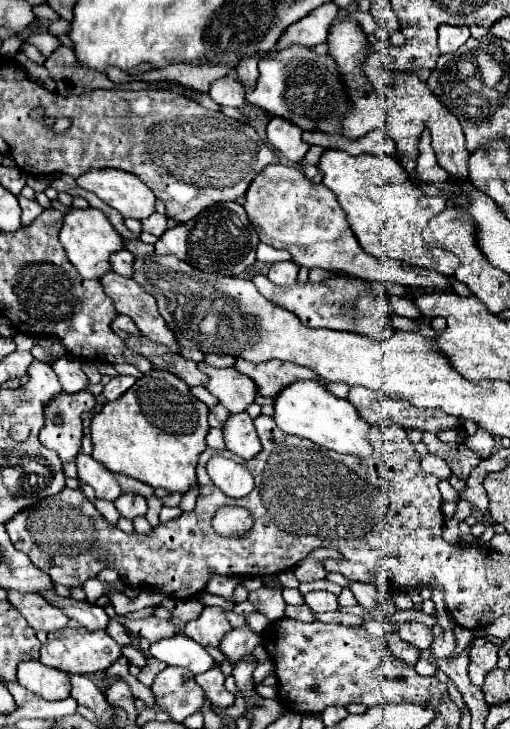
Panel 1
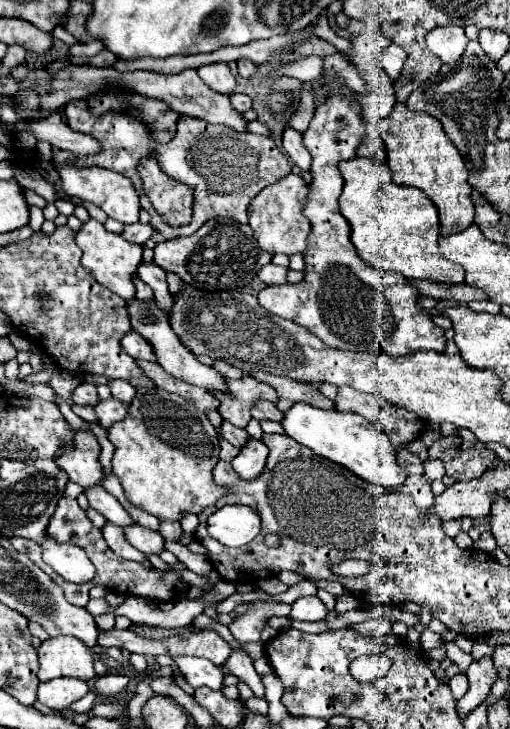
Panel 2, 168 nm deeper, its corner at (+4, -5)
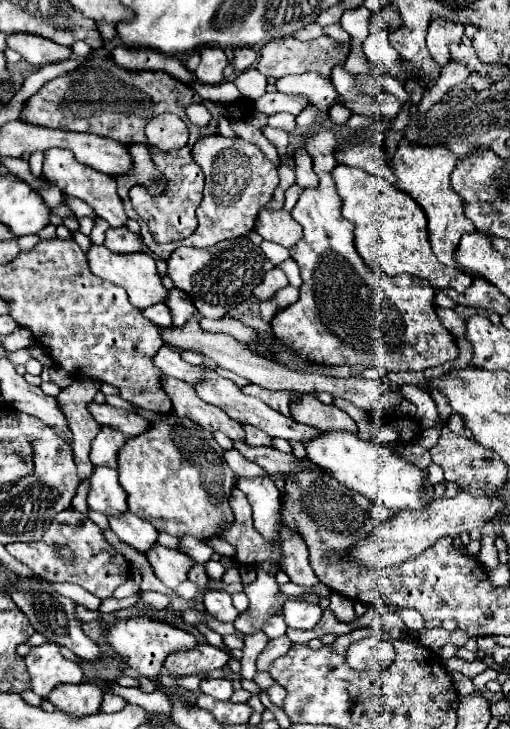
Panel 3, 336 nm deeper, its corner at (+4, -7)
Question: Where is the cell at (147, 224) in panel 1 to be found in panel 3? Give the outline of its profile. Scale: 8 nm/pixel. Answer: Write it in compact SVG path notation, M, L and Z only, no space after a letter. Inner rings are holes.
M126 226L108 228L104 244L106 244L112 252L140 252L140 250L144 248L144 242L142 242L140 234L130 232Z

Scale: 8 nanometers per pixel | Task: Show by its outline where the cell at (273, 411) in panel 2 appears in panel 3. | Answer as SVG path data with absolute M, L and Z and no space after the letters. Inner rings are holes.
M206 368L206 370L204 370L204 380L194 382L192 388L196 390L196 394L198 394L204 402L210 402L210 404L222 408L228 416L232 416L234 420L238 420L238 422L242 422L242 424L252 424L252 426L260 428L260 430L266 432L268 436L278 436L278 438L284 438L284 440L298 440L298 442L306 442L306 440L318 436L316 428L306 426L306 424L300 424L300 422L294 422L294 420L288 418L288 416L280 416L280 412L276 412L274 408L268 408L268 404L264 404L260 398L242 394L240 388L238 388L232 380L226 380L226 378L218 376L212 368Z

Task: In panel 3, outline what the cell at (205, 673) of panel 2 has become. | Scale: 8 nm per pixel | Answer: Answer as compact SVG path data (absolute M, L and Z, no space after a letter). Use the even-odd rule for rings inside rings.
M206 678L200 682L200 690L204 694L210 694L214 696L216 700L230 700L234 688L228 680L214 680L214 678Z

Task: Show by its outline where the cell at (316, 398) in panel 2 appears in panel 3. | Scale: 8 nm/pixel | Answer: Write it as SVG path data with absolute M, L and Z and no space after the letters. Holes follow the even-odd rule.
M300 394L296 404L292 404L292 418L300 424L308 424L320 430L352 430L356 432L356 424L352 418L332 404L322 404L312 394Z

